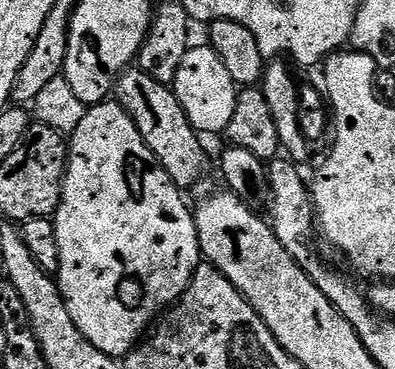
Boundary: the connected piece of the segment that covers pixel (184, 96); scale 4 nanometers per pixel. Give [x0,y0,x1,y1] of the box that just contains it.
[171,44,238,135]

